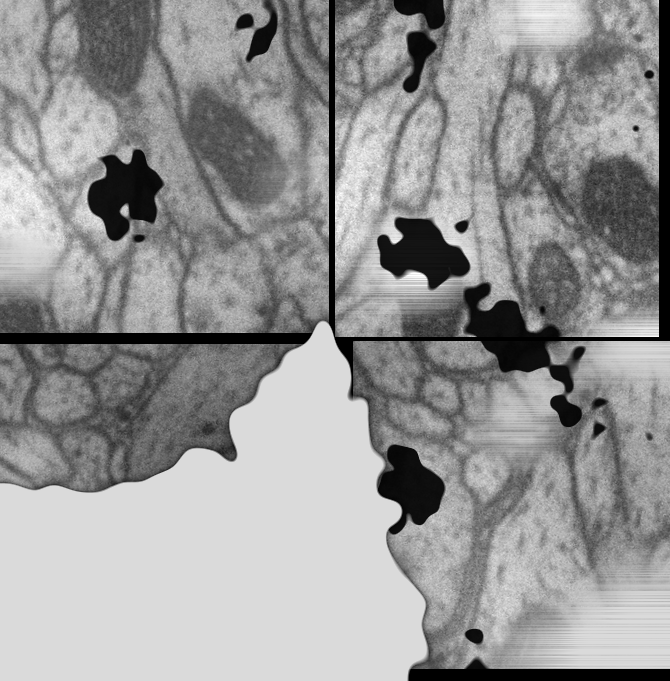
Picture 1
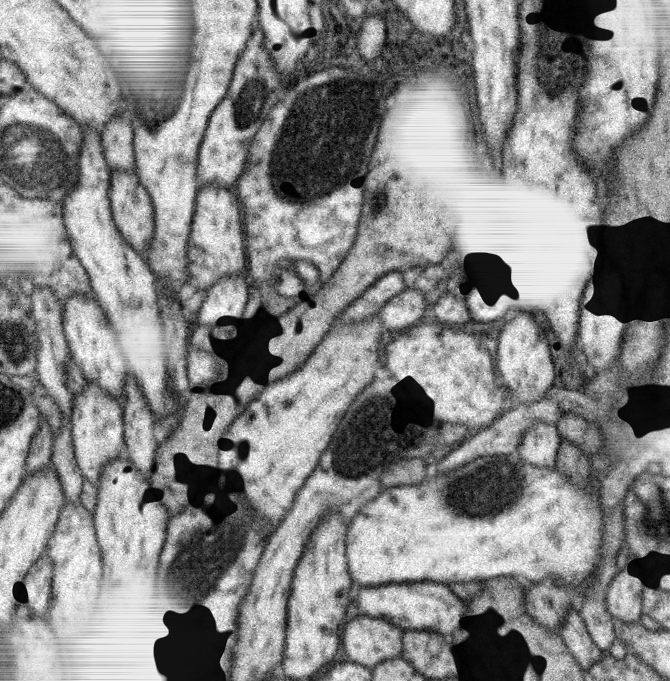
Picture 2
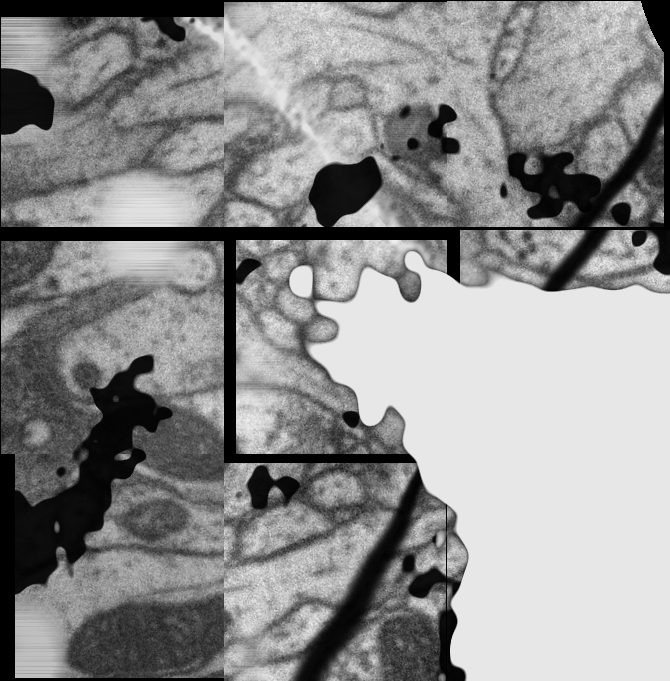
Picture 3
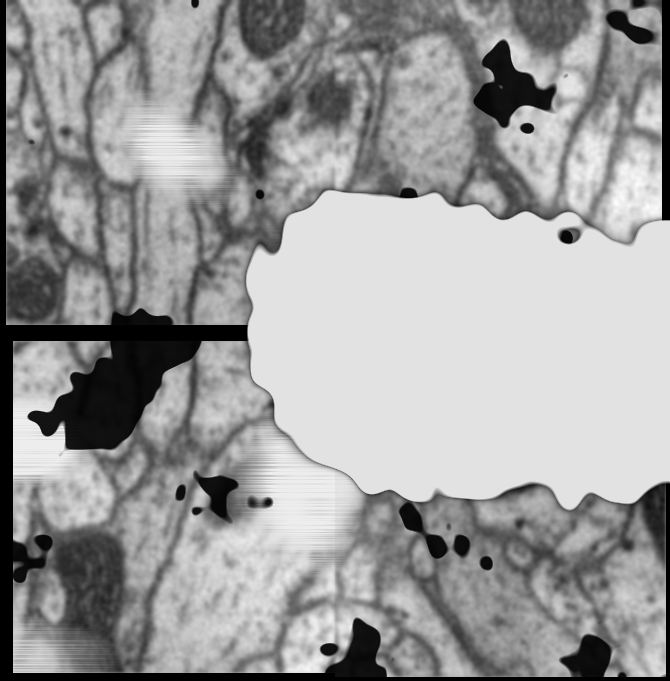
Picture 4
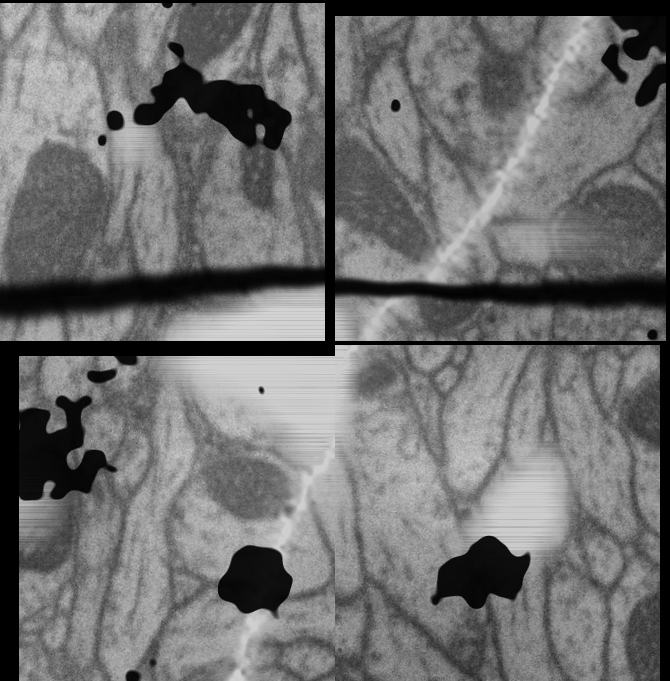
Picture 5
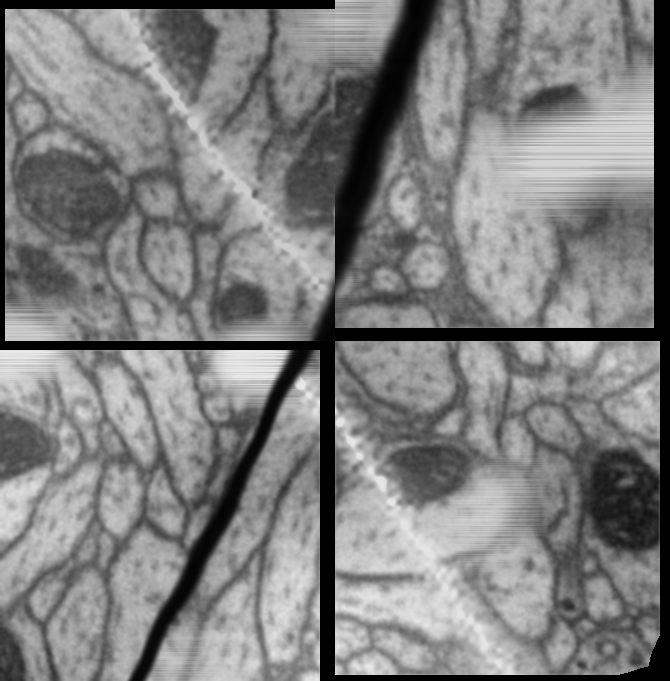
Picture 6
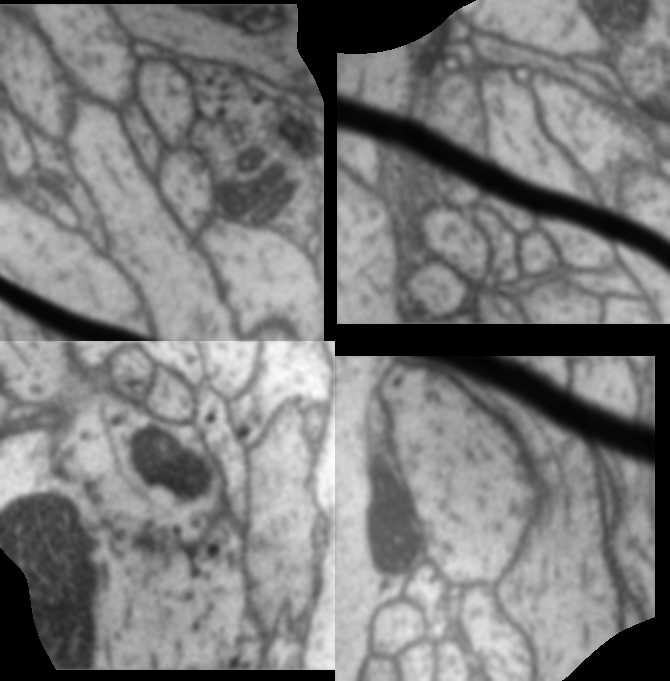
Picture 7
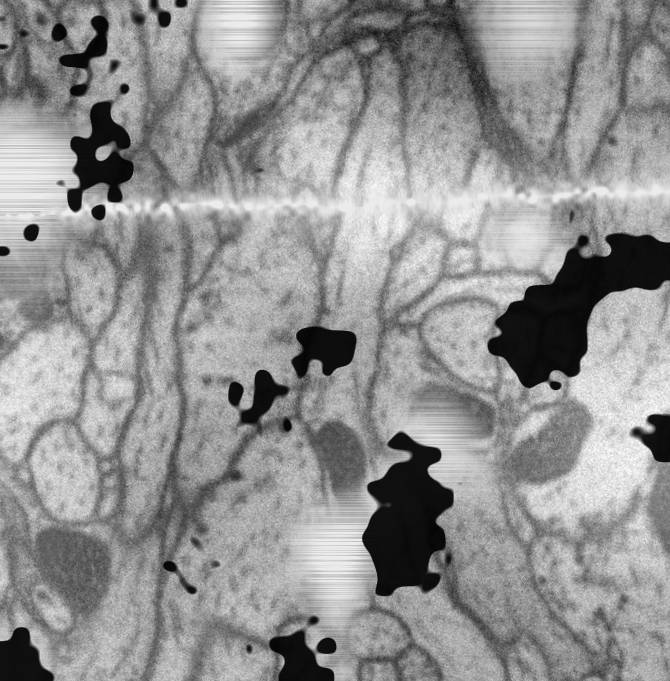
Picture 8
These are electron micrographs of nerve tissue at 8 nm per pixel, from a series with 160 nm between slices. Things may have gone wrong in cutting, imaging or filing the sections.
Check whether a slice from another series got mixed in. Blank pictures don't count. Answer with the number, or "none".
none

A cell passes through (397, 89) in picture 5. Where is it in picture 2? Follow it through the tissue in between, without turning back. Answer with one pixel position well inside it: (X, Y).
(284, 6)

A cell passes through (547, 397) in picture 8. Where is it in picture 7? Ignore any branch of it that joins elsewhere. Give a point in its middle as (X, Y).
(171, 399)

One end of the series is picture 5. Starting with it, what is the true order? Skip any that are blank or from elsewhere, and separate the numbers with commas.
5, 6, 2, 3, 1, 4, 8, 7

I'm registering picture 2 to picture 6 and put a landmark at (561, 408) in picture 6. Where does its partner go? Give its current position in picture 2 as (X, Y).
(594, 432)

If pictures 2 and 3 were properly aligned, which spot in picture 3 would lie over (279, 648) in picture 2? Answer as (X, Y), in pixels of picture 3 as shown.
(628, 273)

